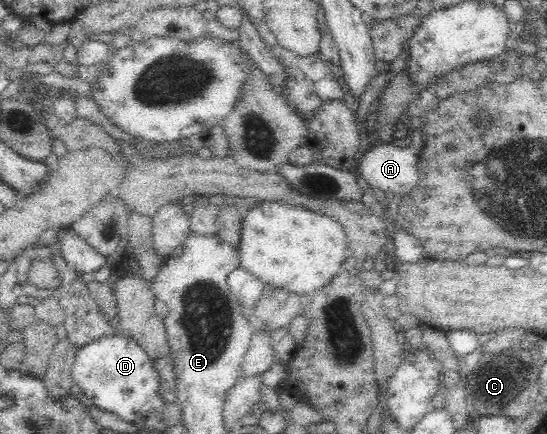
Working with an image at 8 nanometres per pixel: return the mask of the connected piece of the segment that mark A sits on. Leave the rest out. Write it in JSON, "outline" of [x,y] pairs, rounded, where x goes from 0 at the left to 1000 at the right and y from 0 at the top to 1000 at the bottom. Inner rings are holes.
{"outline":[[[770,293],[757,297],[751,311],[751,329],[746,339],[728,339],[715,332],[680,332],[665,336],[664,353],[656,359],[649,394],[660,401],[682,435],[698,438],[717,456],[720,447],[735,456],[762,438],[766,429],[766,392],[762,373],[768,366],[770,336]]]}

